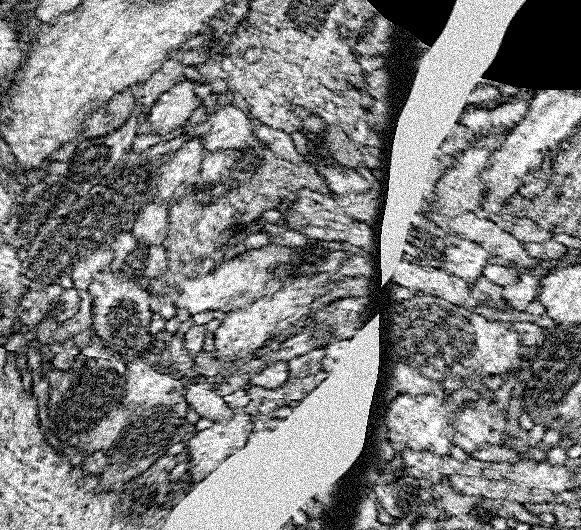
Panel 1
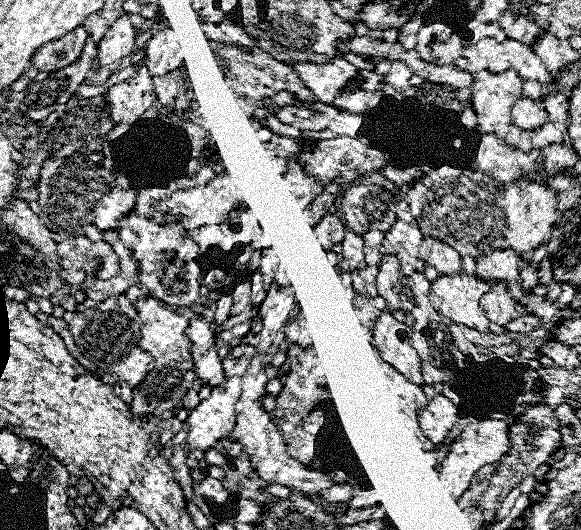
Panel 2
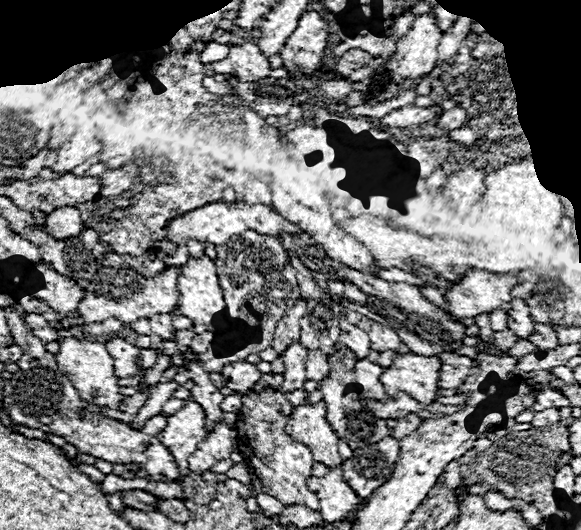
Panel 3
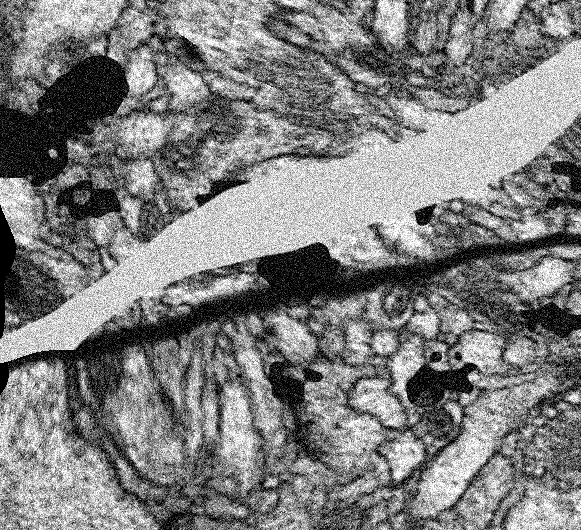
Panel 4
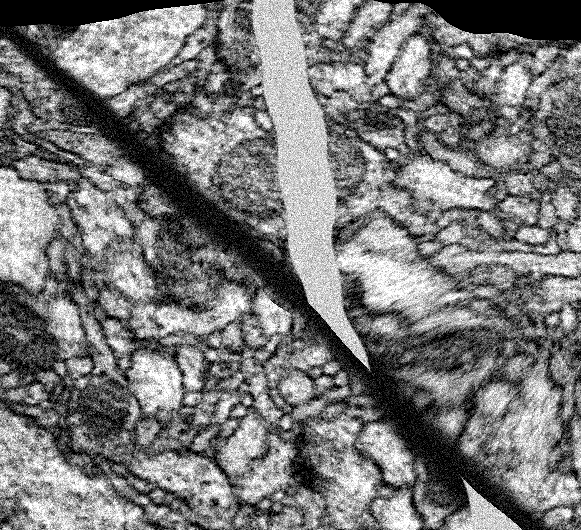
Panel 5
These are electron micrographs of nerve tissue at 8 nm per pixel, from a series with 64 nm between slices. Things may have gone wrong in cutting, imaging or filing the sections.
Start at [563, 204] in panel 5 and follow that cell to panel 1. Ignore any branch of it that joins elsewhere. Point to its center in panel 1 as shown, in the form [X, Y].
[518, 295]

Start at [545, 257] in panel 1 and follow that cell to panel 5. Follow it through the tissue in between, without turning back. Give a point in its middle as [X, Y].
[520, 185]

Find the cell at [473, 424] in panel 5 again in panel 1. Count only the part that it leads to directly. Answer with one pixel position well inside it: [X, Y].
[486, 425]

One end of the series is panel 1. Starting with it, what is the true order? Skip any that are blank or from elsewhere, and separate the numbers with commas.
1, 2, 4, 3, 5

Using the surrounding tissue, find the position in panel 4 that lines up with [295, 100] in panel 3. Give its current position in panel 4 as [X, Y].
[384, 70]

